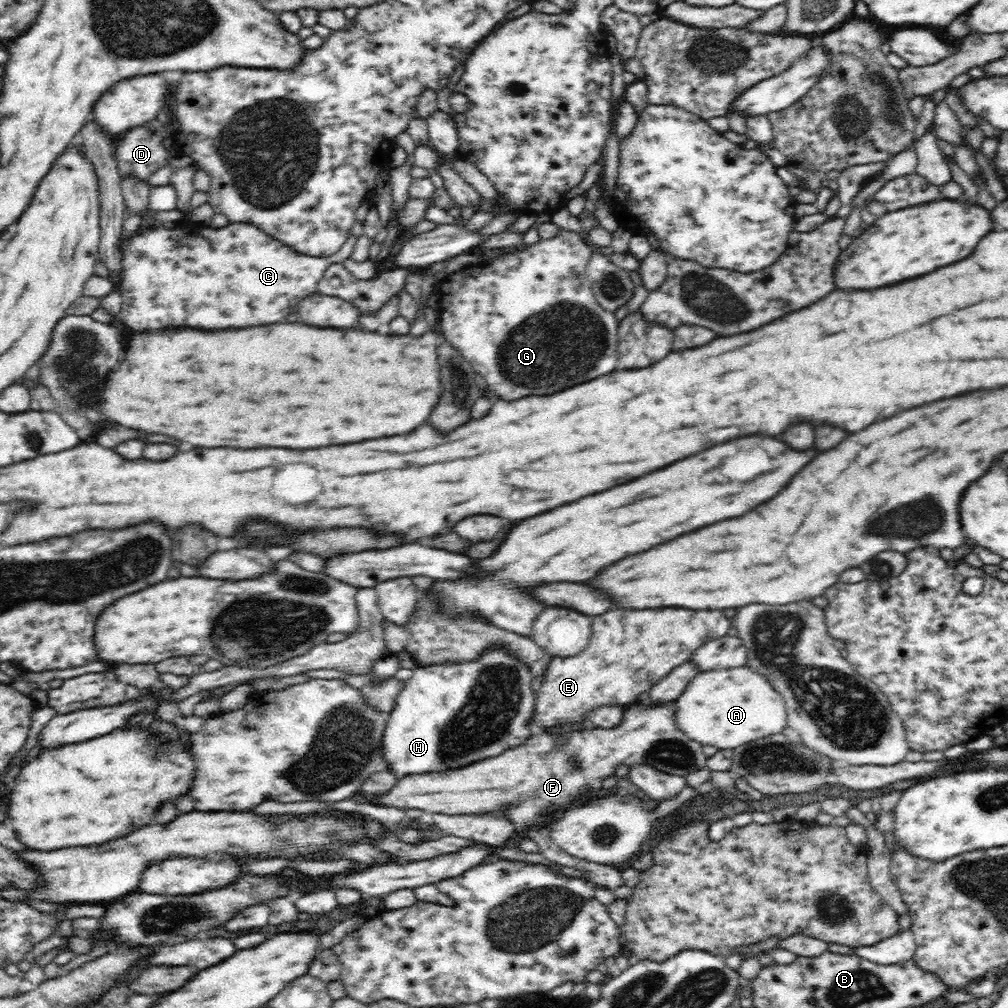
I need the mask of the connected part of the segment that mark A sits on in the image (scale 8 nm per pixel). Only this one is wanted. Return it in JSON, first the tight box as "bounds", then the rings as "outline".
{"bounds":[674,666,787,750],"outline":[[[746,666],[696,673],[674,703],[676,727],[688,739],[699,742],[703,747],[713,746],[717,750],[732,750],[748,742],[782,733],[787,726],[785,700],[773,689],[767,678]]]}

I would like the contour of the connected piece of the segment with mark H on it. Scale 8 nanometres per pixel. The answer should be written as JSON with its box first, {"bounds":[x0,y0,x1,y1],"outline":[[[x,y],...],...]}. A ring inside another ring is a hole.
{"bounds":[382,643,535,776],"outline":[[[494,643],[490,645],[488,650],[484,650],[476,660],[472,662],[442,662],[434,666],[417,666],[413,670],[413,675],[405,682],[404,688],[400,691],[396,698],[394,708],[388,714],[389,719],[385,726],[384,736],[382,736],[382,744],[384,744],[384,754],[386,760],[392,766],[392,772],[404,776],[404,774],[420,774],[420,772],[438,772],[438,770],[446,770],[446,768],[460,768],[484,758],[498,756],[506,750],[524,744],[524,741],[530,736],[534,730],[531,728],[530,717],[533,713],[535,703],[534,680],[532,678],[531,667],[526,662],[520,662],[519,657],[509,652],[509,648],[502,643]]]}

